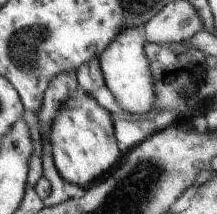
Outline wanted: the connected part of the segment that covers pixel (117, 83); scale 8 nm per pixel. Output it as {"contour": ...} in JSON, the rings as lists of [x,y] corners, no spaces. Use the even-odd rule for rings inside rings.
{"contour":[[[126,28],[114,38],[114,42],[110,42],[110,46],[102,52],[99,60],[104,82],[108,90],[112,92],[116,104],[126,114],[131,112],[132,116],[144,116],[156,106],[154,76],[150,72],[150,62],[148,62],[150,56],[146,56],[144,44],[137,28]]]}

